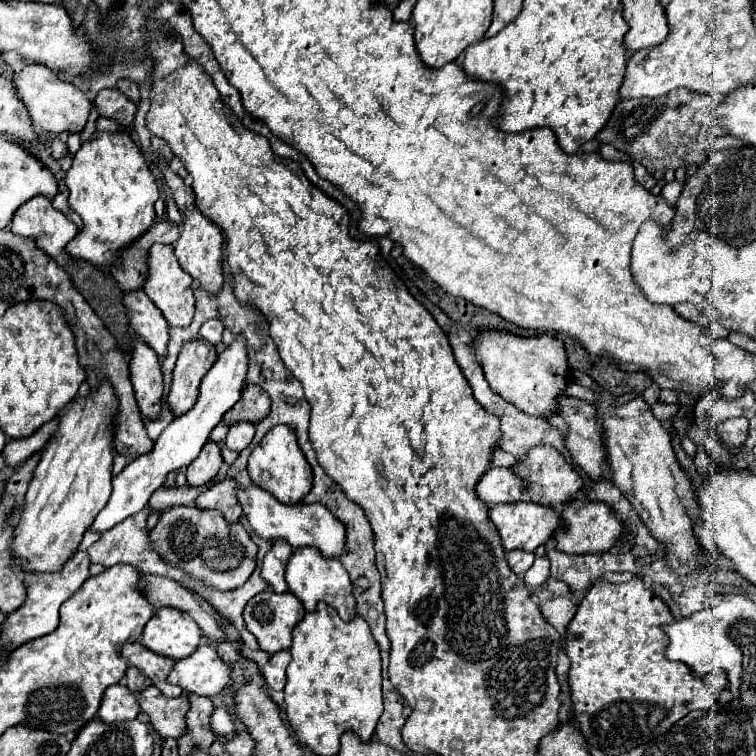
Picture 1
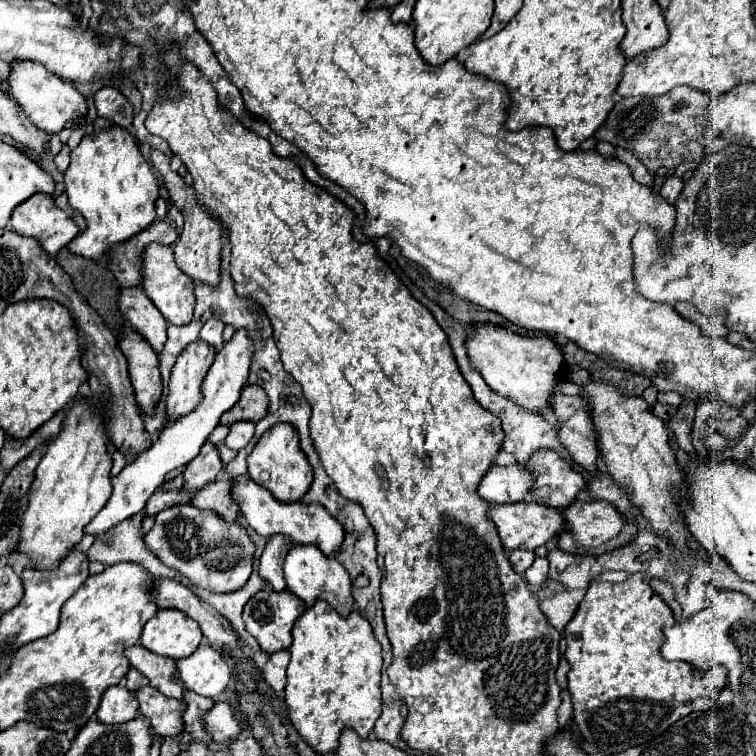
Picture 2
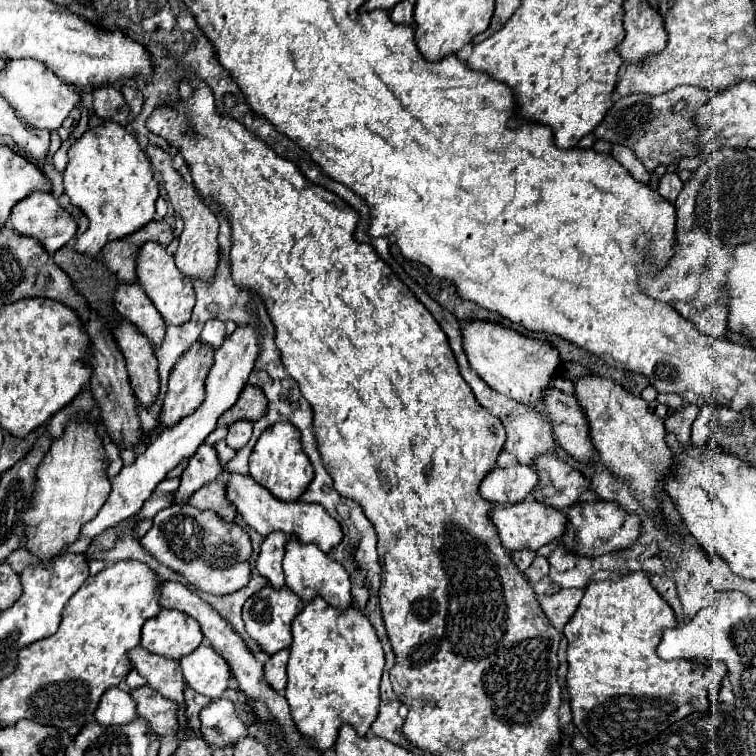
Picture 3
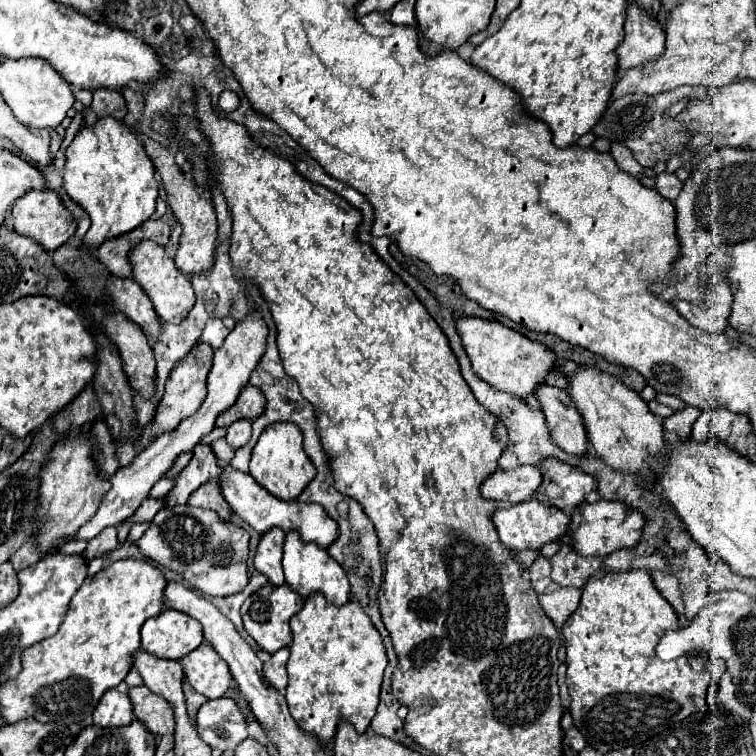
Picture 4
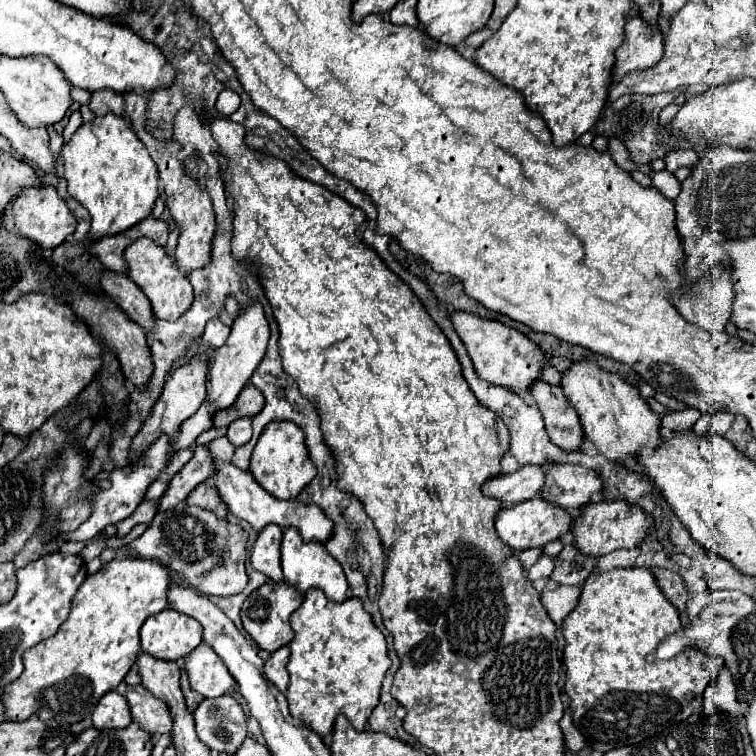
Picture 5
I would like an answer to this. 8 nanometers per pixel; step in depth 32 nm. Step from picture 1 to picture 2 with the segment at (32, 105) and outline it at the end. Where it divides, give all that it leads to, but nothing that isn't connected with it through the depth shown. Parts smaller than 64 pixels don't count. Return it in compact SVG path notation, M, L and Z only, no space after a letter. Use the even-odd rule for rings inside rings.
M18 60L10 66L10 74L2 80L2 90L10 100L18 104L18 108L26 114L26 118L40 130L60 132L64 124L78 112L86 114L86 98L74 88L74 84L58 78L54 72L48 72L44 64L32 60Z

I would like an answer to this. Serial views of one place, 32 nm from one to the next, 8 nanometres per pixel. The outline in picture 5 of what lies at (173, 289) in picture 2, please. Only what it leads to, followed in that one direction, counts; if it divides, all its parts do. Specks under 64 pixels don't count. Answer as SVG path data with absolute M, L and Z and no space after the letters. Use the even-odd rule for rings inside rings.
M148 238L134 240L124 250L124 260L128 266L130 280L134 280L140 286L140 290L148 296L152 310L154 310L154 316L164 318L168 322L176 322L178 316L182 312L186 312L186 308L192 304L194 294L192 294L192 286L190 286L186 274L180 272L178 268L174 268L172 258L154 240L148 240Z

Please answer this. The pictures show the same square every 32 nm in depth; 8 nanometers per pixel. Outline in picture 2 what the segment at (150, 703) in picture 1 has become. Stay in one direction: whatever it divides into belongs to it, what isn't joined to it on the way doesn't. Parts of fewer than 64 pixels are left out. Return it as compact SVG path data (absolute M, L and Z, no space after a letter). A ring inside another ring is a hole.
M144 686L138 692L134 692L140 708L138 712L146 718L150 718L152 730L158 736L178 736L184 730L182 722L182 712L184 712L184 702L172 700L156 692L152 686Z

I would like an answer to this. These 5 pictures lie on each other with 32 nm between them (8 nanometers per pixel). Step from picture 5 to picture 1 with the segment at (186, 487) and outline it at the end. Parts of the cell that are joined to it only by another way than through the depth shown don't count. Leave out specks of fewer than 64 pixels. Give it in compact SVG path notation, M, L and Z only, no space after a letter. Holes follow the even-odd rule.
M216 442L204 444L200 456L188 466L188 472L186 472L188 486L196 488L196 486L204 486L204 484L212 482L220 470L220 466L222 466L220 446Z

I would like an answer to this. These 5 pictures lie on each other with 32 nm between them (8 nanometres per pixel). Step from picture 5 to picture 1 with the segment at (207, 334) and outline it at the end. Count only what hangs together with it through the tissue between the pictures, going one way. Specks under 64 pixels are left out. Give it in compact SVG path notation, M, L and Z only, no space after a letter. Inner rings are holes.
M218 318L206 320L200 328L200 338L208 340L212 346L222 348L222 332L224 332L224 324Z

